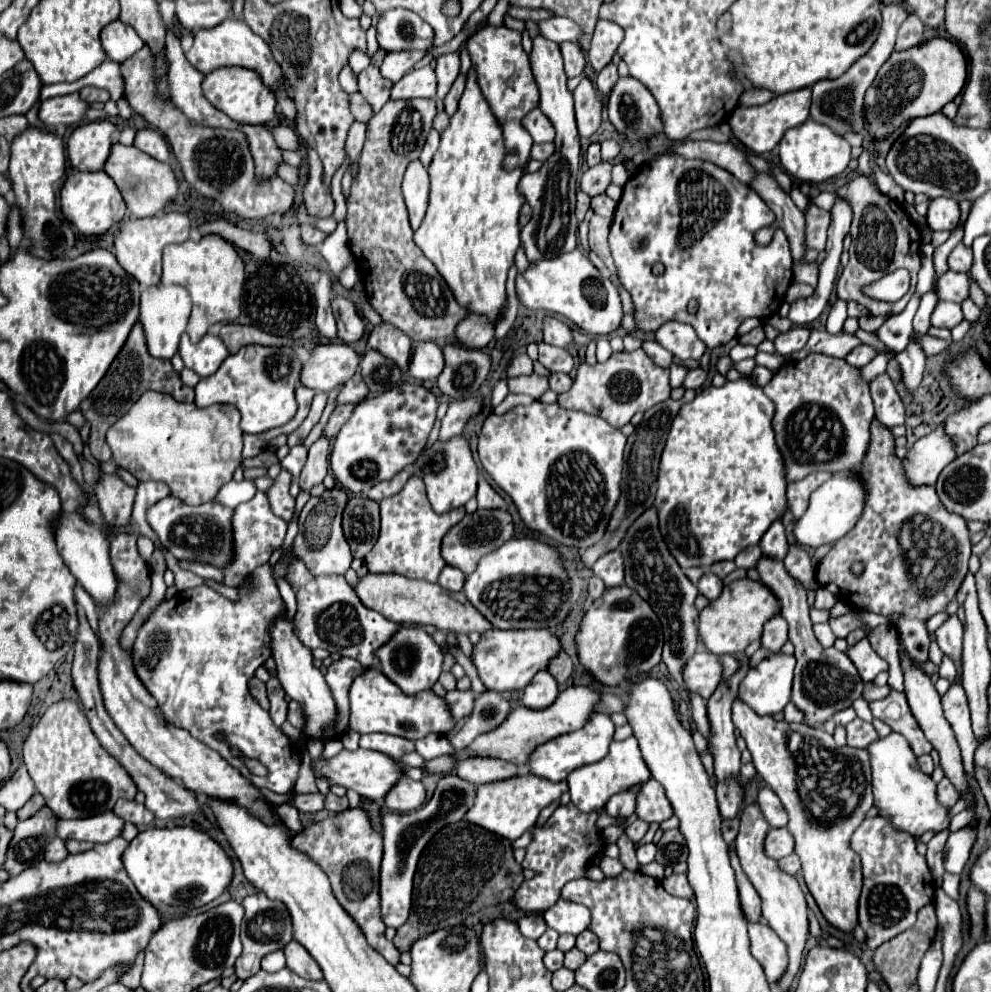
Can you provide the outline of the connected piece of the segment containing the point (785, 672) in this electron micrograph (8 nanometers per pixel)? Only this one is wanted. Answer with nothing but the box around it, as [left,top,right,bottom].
[739,653,795,715]

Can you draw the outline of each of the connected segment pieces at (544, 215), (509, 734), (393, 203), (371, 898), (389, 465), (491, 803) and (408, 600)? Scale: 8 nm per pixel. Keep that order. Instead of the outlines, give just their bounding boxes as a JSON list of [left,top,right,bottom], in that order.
[[519,39,581,265],[427,685,601,773],[347,99,465,341],[293,809,399,965],[329,383,437,493],[467,773,569,841],[353,575,493,635]]

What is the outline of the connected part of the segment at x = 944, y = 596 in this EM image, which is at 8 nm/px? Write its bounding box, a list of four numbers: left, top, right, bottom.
[817,419,971,663]

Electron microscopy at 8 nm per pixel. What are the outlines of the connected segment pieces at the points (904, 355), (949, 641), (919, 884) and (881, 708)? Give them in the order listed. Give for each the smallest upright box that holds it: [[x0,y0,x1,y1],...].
[[897,331,925,391],[934,615,963,671],[851,815,935,951],[869,689,933,757]]

